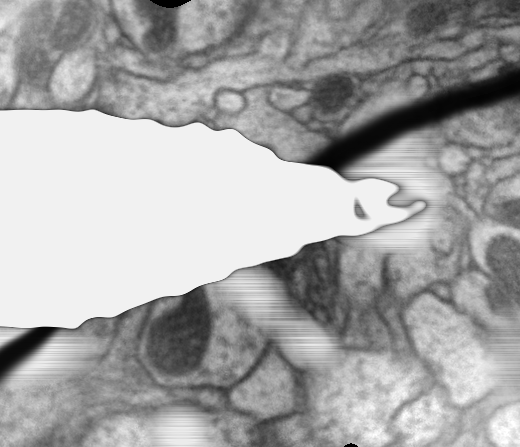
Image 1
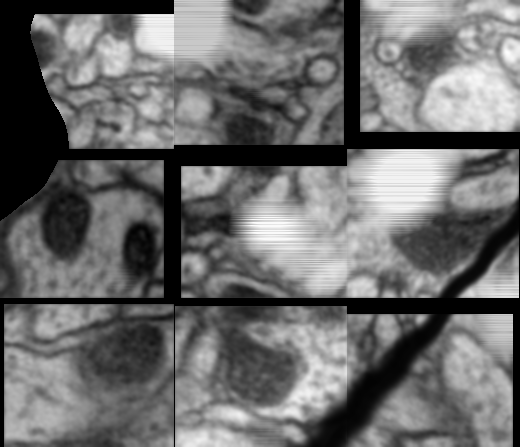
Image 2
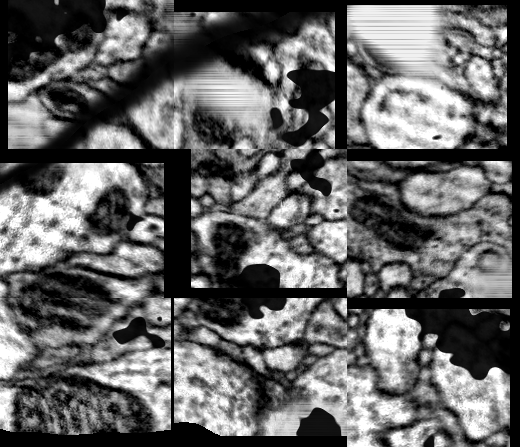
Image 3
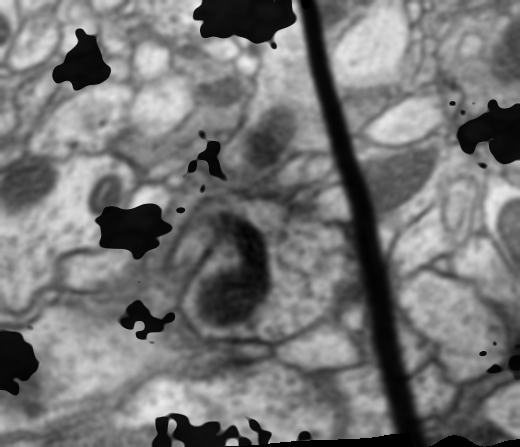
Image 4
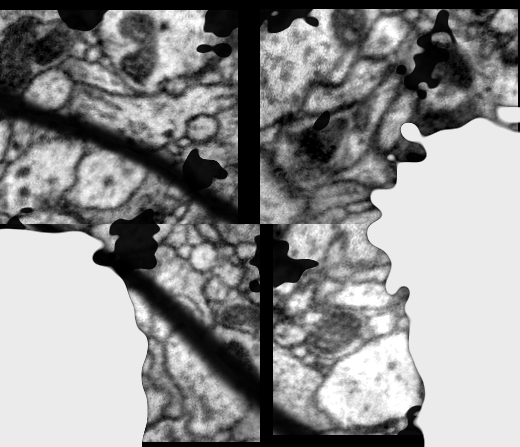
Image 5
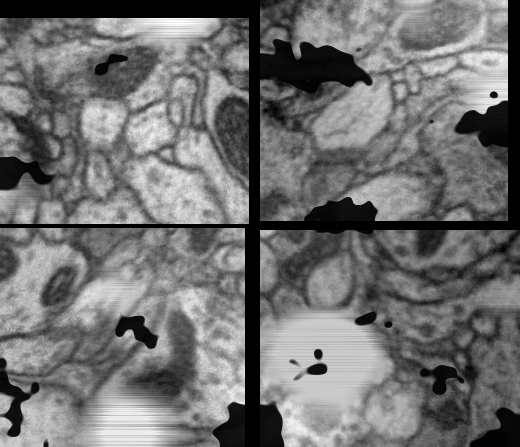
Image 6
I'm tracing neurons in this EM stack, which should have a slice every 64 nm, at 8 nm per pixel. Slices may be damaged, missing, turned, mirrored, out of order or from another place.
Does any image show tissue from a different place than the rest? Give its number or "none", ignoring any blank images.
none

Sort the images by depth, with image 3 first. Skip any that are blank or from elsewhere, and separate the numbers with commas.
3, 2, 5, 1, 4, 6

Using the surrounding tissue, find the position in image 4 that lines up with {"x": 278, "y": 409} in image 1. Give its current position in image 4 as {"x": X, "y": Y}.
{"x": 328, "y": 363}

